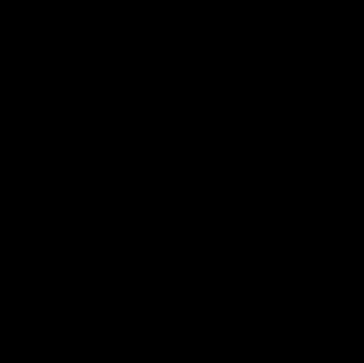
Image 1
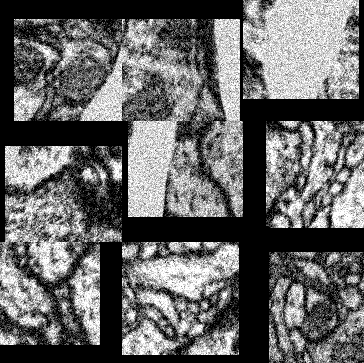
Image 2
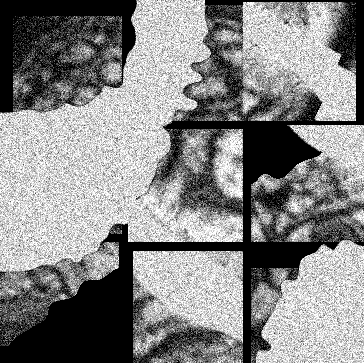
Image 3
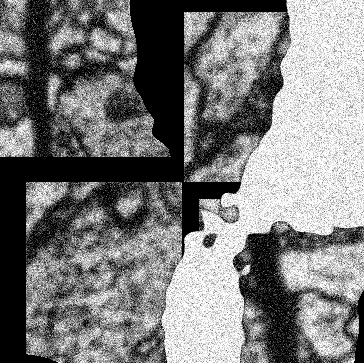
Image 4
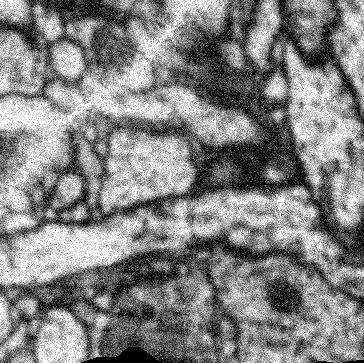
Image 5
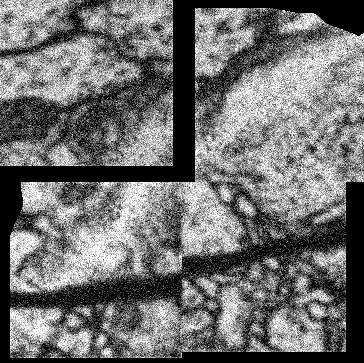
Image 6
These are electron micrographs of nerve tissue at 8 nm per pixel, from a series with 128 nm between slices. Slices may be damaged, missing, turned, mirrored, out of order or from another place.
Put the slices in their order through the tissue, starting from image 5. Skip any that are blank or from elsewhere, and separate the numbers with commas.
5, 3, 2, 4, 6

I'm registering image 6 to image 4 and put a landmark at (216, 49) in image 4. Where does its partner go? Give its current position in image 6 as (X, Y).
(90, 53)

